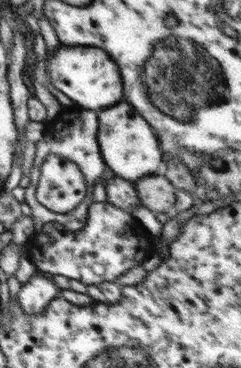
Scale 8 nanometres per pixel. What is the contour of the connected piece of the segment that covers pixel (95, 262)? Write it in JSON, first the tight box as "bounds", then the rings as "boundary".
{"bounds":[25,202,151,285],"boundary":[[[93,202],[81,231],[71,231],[55,221],[46,223],[25,243],[27,256],[38,271],[65,276],[87,285],[103,281],[116,283],[132,267],[137,267],[151,255],[151,235],[139,224],[130,211],[109,202]]]}

